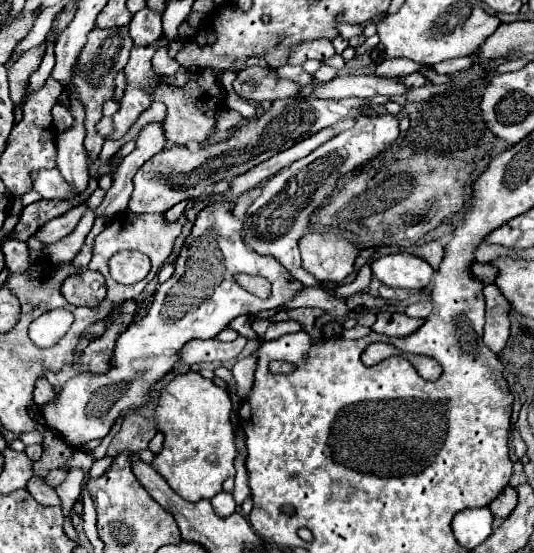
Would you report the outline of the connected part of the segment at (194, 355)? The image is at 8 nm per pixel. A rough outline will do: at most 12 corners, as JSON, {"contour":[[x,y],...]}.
{"contour":[[247,338],[233,342],[189,340],[181,362],[225,362],[237,358]]}

